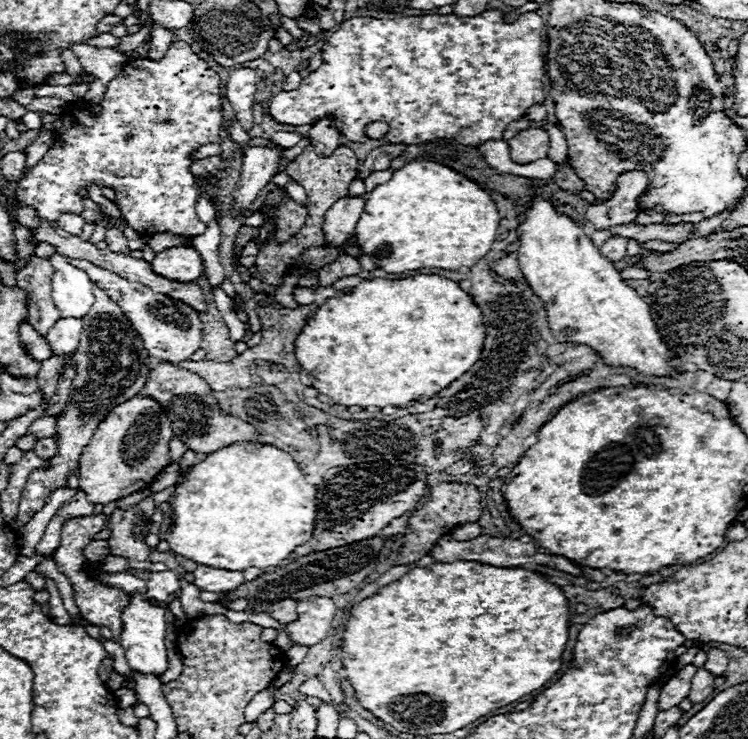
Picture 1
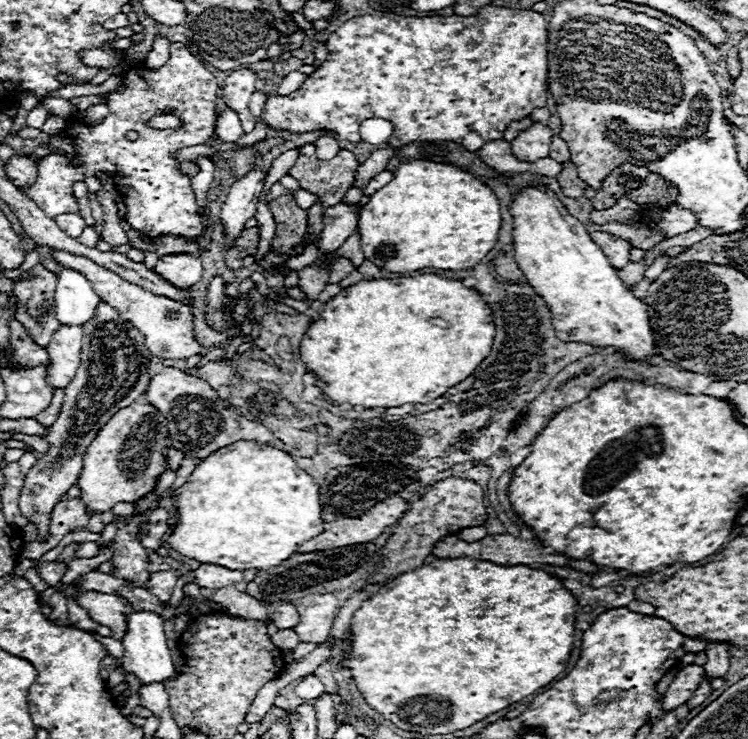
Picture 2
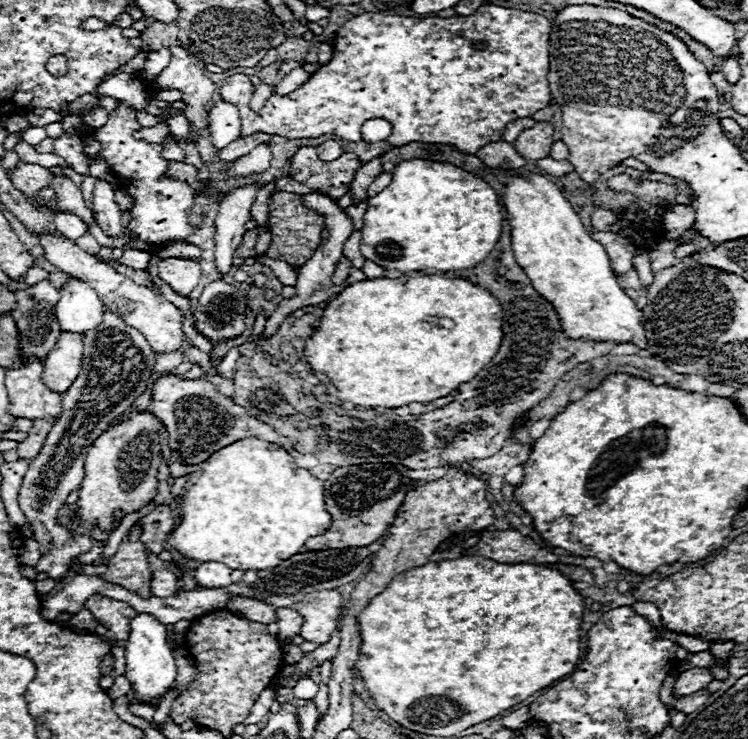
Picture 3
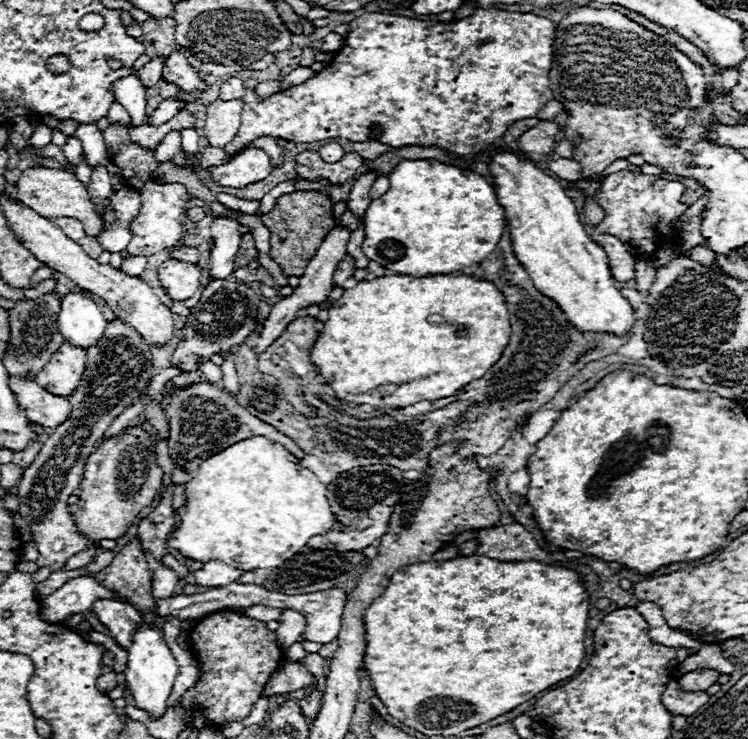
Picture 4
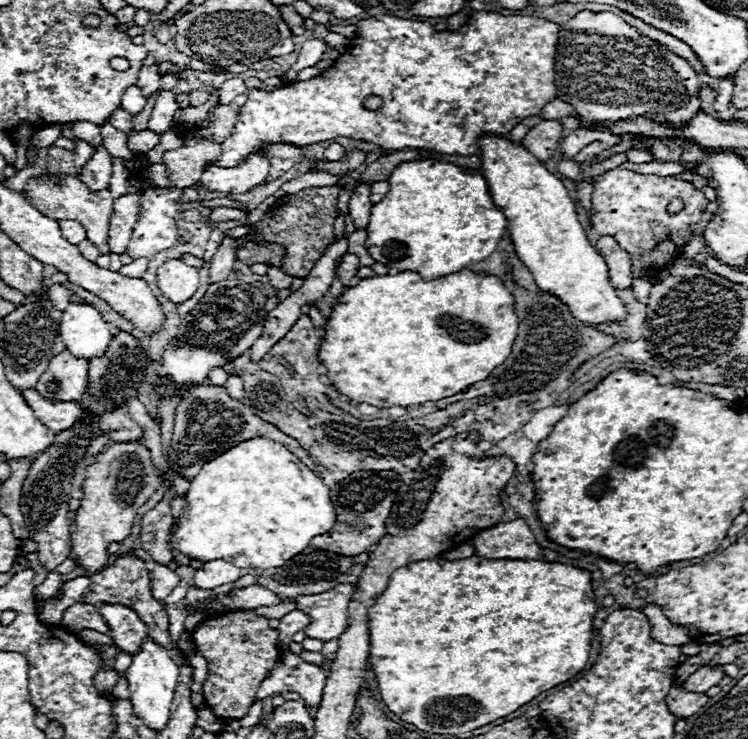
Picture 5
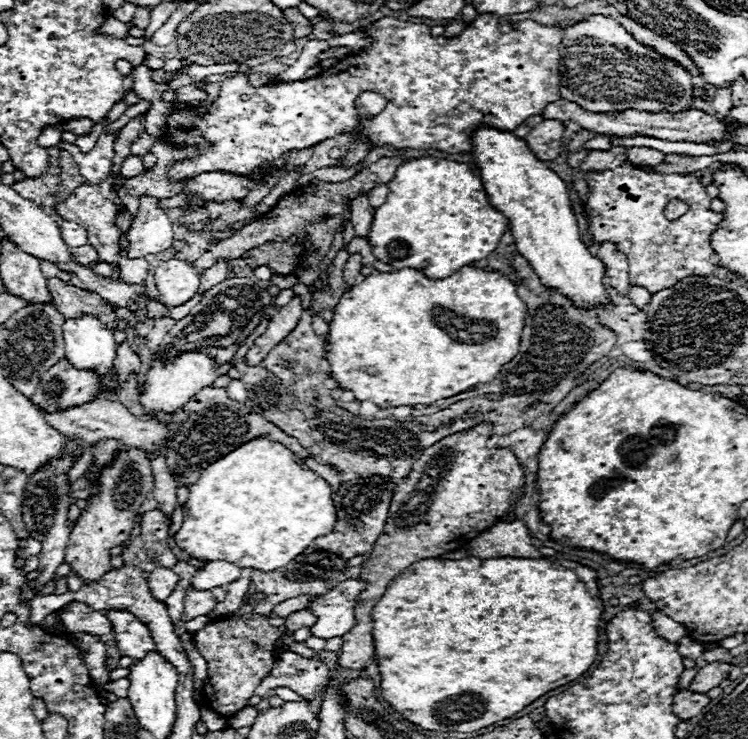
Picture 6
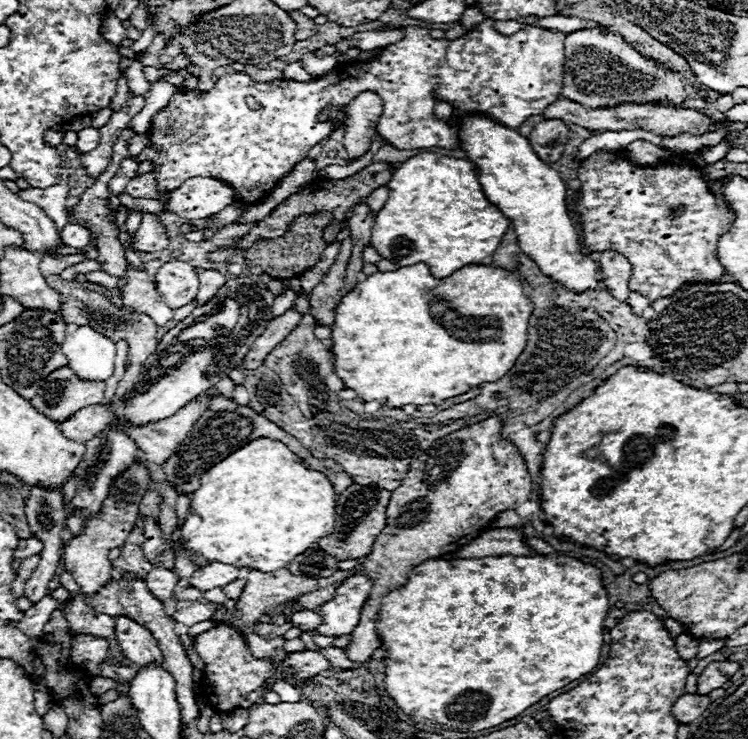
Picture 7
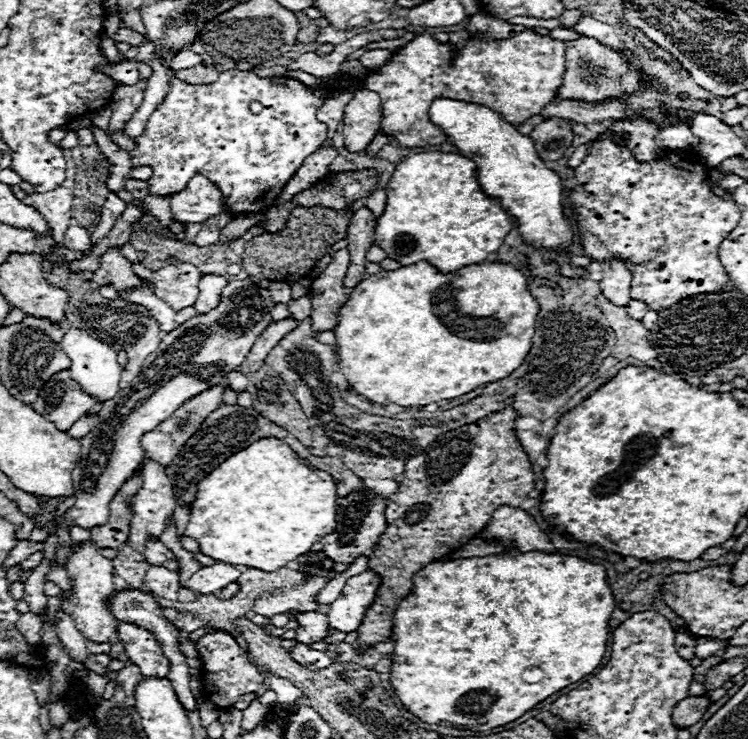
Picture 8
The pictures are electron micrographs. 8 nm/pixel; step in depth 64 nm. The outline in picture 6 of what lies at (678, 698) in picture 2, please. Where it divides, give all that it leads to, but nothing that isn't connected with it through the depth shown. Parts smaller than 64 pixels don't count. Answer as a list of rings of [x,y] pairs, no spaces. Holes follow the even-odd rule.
[[[712,662],[704,668],[698,670],[698,674],[694,676],[694,680],[690,682],[690,692],[708,692],[710,688],[720,686],[722,680],[728,678],[732,664],[724,664],[724,662]]]

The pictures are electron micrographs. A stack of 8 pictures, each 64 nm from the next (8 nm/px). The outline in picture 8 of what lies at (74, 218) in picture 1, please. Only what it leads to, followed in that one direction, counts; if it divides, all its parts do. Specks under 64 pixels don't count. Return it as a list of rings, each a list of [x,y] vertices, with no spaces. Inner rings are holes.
[[[70,226],[64,234],[62,246],[72,250],[88,250],[90,248],[90,230],[82,226]]]

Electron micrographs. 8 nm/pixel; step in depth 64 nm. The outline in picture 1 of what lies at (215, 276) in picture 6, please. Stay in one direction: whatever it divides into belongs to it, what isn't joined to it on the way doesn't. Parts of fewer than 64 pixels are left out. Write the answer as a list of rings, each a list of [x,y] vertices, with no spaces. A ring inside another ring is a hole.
[[[244,146],[244,166],[242,166],[242,178],[240,184],[234,192],[234,200],[236,200],[236,210],[242,206],[248,206],[256,194],[270,182],[270,176],[276,174],[278,166],[280,166],[280,158],[284,154],[284,148],[280,146]]]

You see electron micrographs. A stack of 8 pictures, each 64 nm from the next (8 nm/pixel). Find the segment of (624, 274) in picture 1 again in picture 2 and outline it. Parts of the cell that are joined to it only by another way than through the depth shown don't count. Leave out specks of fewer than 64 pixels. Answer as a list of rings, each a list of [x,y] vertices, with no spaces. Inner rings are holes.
[[[662,254],[657,257],[653,263],[644,271],[644,278],[654,280],[657,278],[666,268],[672,266],[672,258],[666,254]]]

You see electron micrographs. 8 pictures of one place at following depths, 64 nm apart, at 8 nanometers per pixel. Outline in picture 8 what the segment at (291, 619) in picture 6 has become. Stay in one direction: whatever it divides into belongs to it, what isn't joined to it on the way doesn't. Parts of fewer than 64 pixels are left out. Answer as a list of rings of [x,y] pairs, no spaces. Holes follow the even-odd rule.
[[[302,612],[298,616],[294,616],[294,620],[298,622],[298,642],[302,644],[310,644],[310,642],[320,642],[330,630],[328,630],[328,618],[326,614],[320,612]]]

